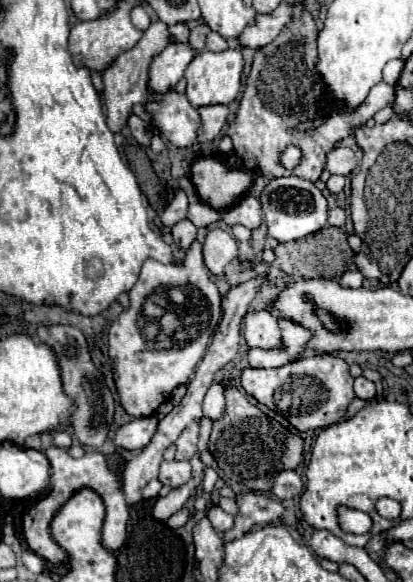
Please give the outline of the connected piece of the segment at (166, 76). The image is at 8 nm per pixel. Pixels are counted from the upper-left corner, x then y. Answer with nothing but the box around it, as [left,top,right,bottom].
[148,43,196,93]

